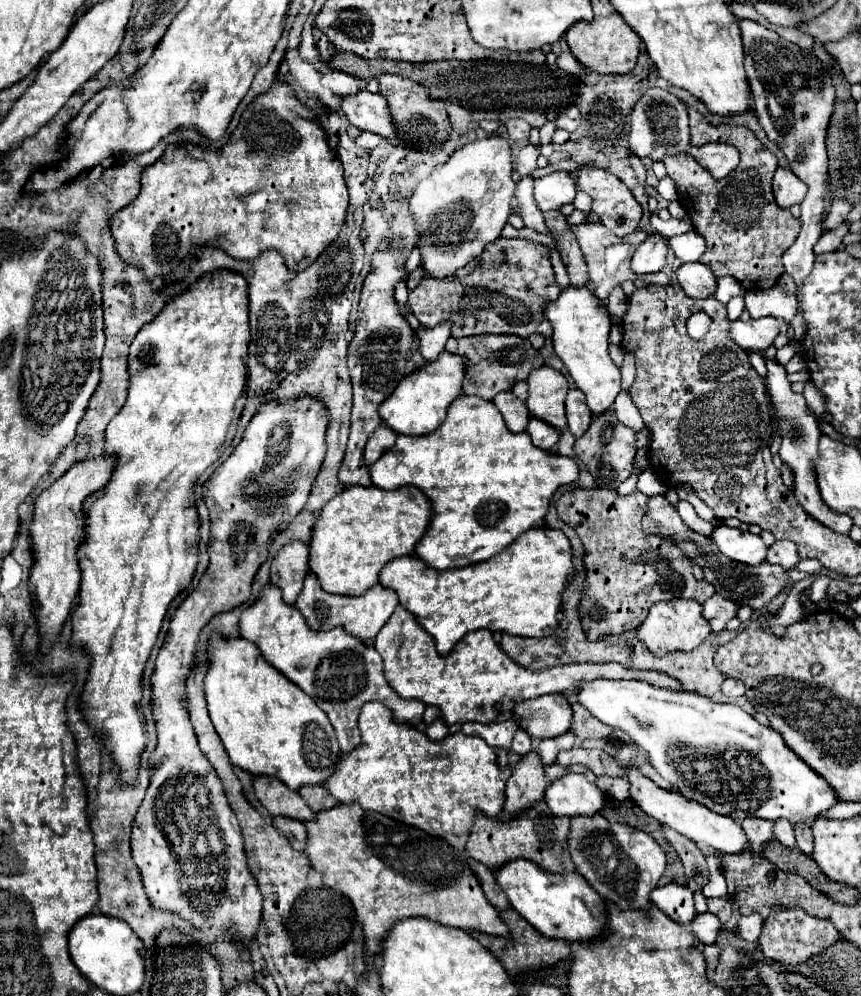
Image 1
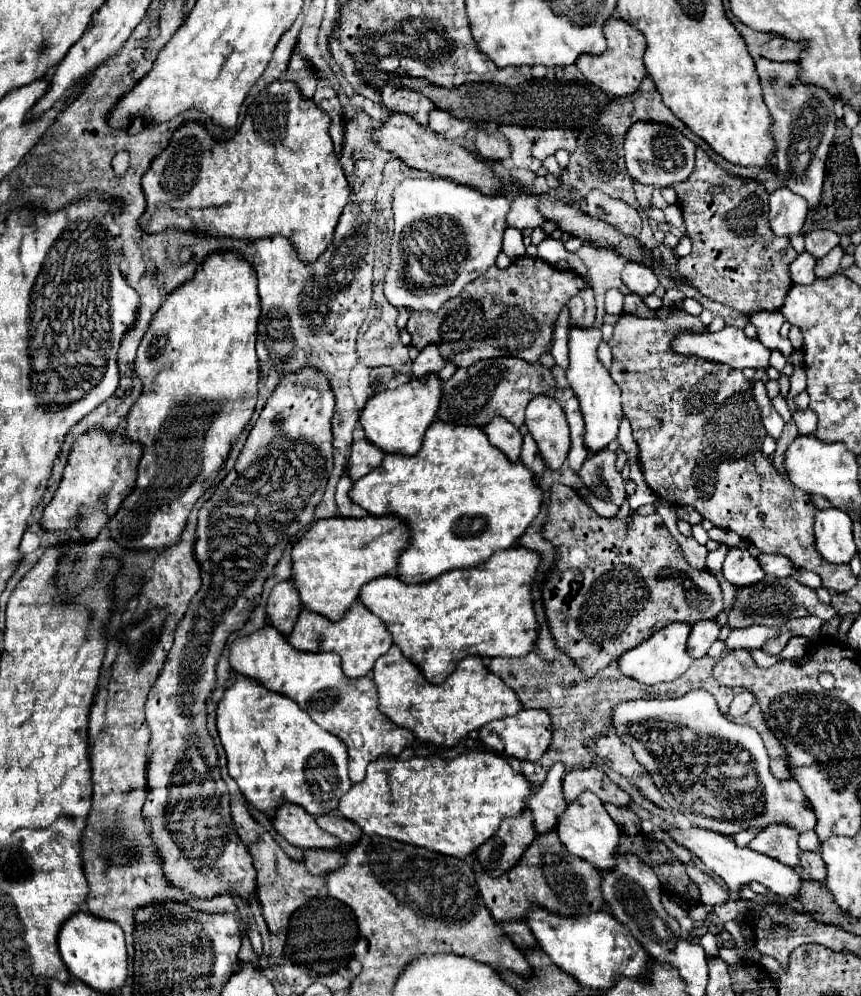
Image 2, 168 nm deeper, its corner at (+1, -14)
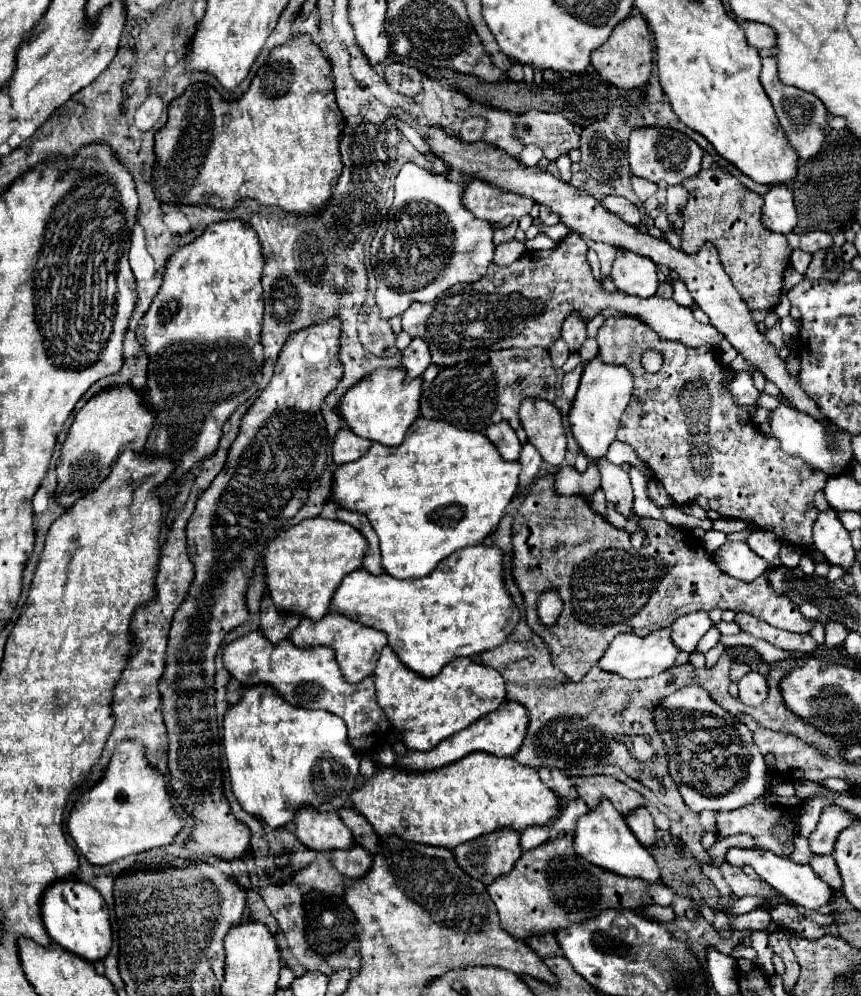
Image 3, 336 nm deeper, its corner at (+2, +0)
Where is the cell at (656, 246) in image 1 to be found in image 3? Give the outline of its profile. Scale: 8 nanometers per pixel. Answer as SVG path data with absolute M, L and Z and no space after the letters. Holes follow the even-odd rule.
M620 250L614 260L614 268L610 276L618 290L640 298L652 296L658 288L656 264L650 258L638 256L634 252Z

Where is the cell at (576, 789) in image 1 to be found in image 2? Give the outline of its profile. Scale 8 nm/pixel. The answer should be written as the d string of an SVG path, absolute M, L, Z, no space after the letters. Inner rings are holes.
M581 794L577 802L571 802L561 816L561 822L557 824L557 834L561 842L567 846L567 850L593 864L597 870L613 870L615 868L615 854L619 846L619 826L613 822L613 818L607 814L603 802L595 794Z

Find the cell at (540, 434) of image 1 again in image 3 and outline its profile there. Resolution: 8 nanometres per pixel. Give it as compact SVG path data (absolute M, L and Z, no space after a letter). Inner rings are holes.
M530 442L522 446L520 464L522 464L522 472L520 472L520 488L518 488L518 492L522 488L526 488L534 480L534 476L538 474L540 466L542 466L542 456L536 452L536 448Z

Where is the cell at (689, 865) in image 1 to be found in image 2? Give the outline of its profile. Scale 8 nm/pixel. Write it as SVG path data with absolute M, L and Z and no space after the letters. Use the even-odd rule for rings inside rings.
M687 866L685 870L687 870L689 878L699 886L699 890L701 890L701 902L705 906L717 906L717 904L723 904L723 902L731 900L727 888L723 888L721 884L717 884L711 874L705 874L705 872L701 872L695 866Z

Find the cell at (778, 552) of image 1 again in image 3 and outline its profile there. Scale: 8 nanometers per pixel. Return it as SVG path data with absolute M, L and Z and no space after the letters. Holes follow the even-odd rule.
M756 530L748 536L746 544L760 556L764 558L766 562L772 562L776 556L778 556L778 550L782 546L782 542L772 536L772 532L764 532L764 530Z

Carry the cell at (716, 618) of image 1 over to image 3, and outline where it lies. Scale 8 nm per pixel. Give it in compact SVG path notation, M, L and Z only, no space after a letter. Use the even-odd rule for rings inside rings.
M690 612L688 616L680 616L680 620L672 624L672 640L680 650L690 654L710 626L712 620L706 612Z

